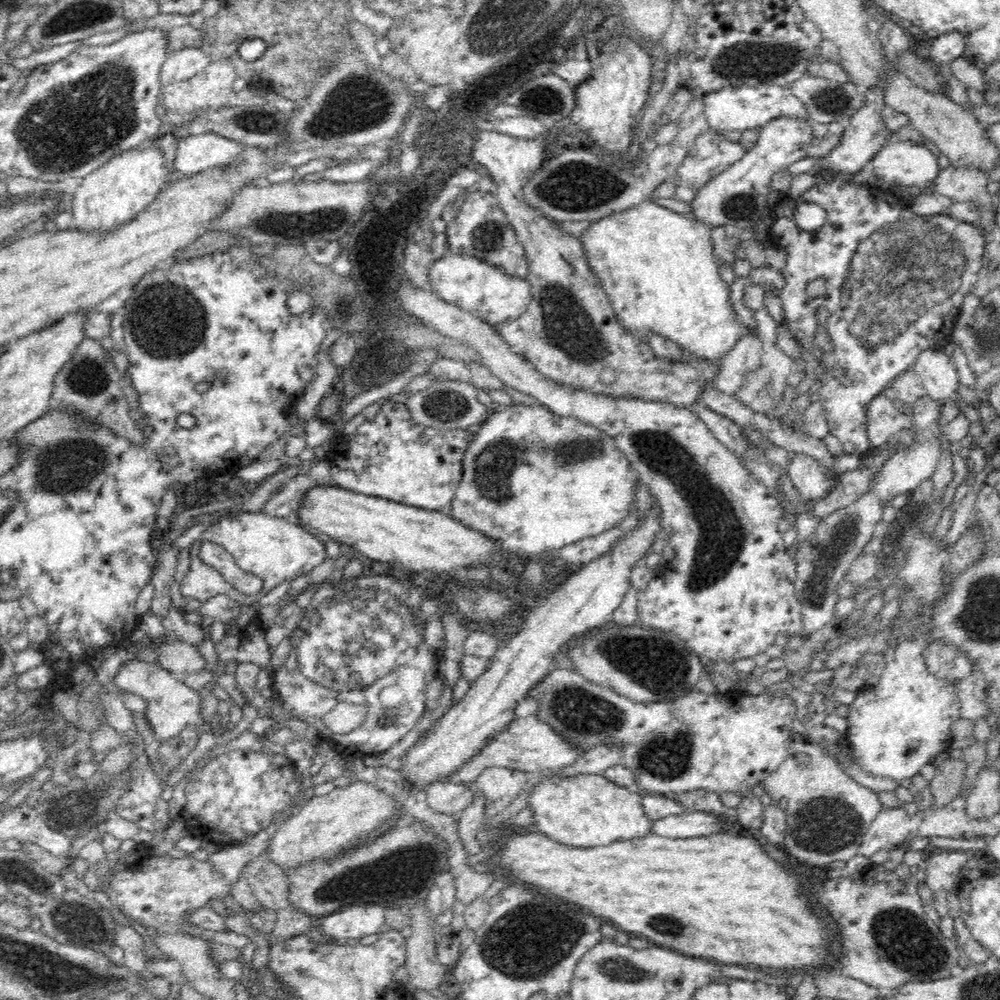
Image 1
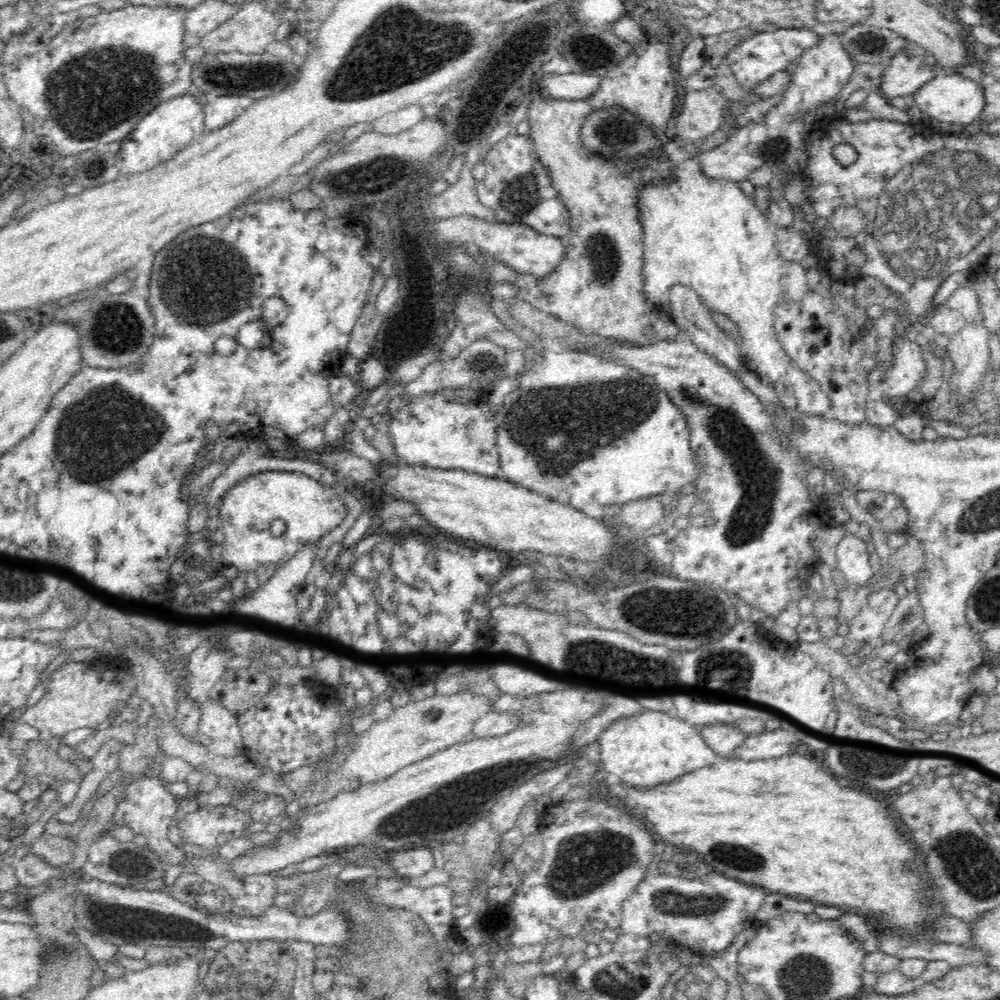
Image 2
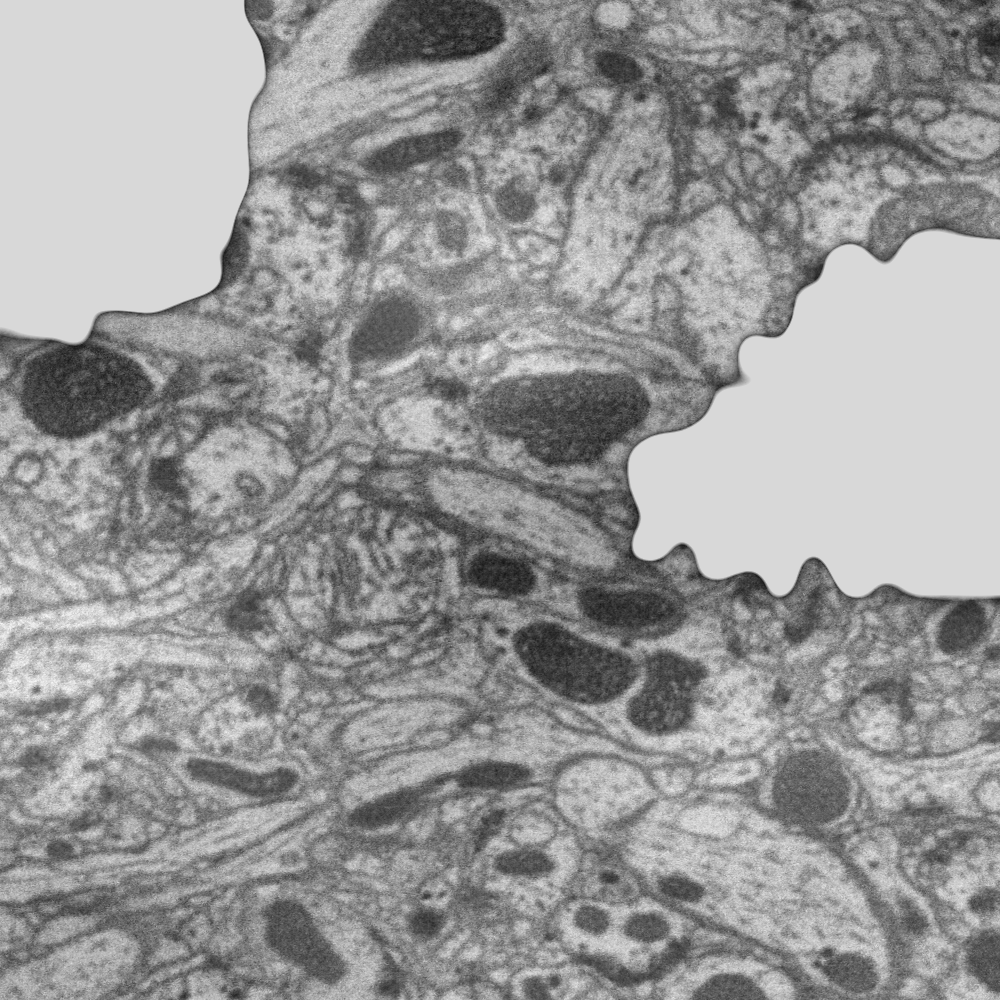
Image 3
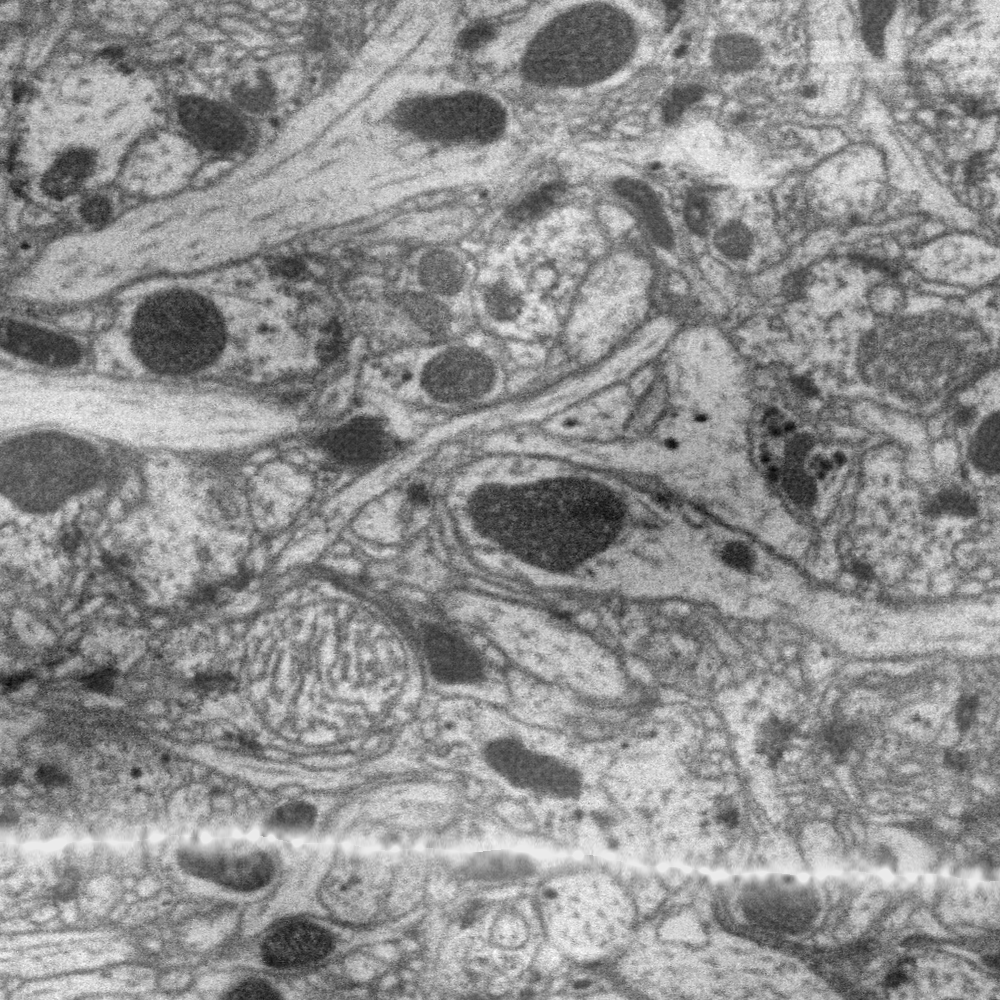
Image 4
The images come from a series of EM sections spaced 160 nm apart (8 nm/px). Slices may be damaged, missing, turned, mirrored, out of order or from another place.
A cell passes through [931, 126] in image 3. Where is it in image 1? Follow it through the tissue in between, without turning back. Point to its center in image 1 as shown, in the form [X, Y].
[910, 164]

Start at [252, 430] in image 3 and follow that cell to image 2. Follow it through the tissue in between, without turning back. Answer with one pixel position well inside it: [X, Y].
[310, 510]

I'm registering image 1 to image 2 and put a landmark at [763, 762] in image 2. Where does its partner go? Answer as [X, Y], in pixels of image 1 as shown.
[710, 838]

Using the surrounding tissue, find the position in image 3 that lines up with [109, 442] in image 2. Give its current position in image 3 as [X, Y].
[87, 394]

